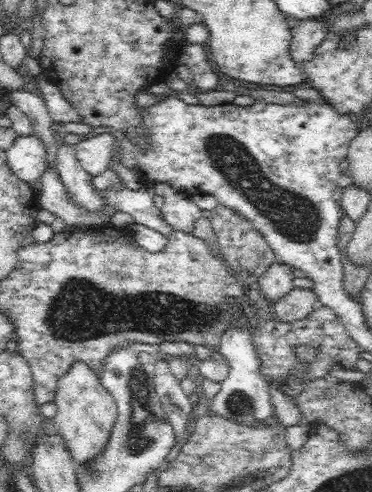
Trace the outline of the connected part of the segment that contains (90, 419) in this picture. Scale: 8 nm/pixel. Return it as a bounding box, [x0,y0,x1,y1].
[48,362,117,466]

